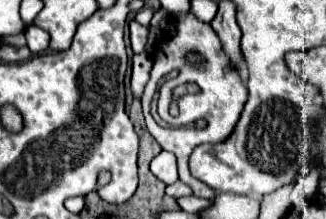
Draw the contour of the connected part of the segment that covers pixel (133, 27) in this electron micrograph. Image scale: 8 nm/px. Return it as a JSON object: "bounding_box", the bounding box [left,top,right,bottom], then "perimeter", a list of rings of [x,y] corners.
{"bounding_box":[130,23,148,53],"perimeter":[[[130,23],[130,45],[134,53],[142,53],[148,39],[148,27],[140,23]]]}

